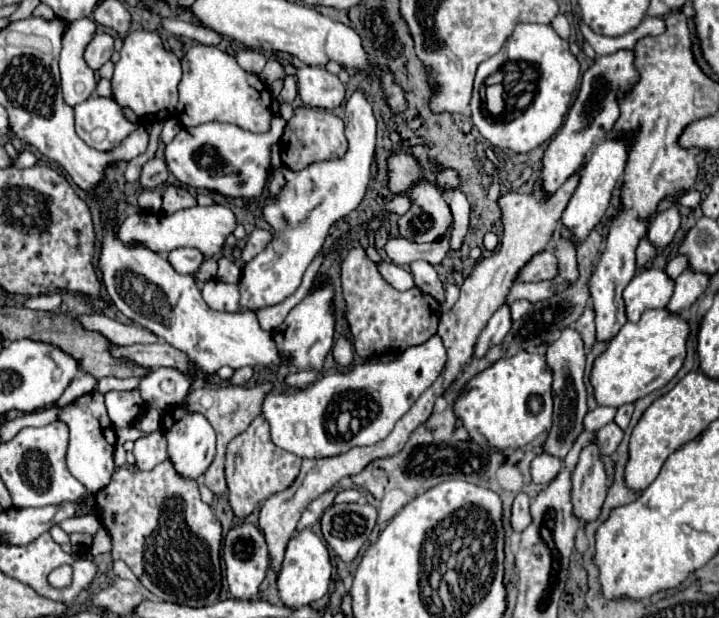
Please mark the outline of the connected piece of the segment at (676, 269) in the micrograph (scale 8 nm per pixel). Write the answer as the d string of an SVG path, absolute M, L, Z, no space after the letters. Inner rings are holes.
M674 255L674 257L668 261L666 271L668 271L668 275L670 275L672 279L676 279L686 267L688 267L688 257L686 257L686 255Z

